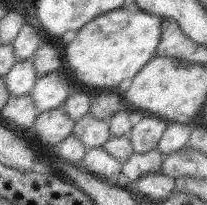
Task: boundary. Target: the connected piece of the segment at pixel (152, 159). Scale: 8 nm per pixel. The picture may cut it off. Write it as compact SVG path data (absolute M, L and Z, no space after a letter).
M156 148L149 152L142 152L141 154L133 153L122 163L120 180L118 180L117 185L123 189L129 189L144 174L160 172L162 156L163 154Z

